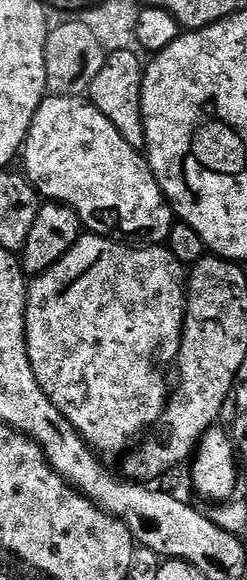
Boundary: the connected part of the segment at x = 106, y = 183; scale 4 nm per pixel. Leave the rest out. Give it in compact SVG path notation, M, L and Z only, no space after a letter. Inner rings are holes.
M49 94L38 105L28 139L22 148L23 174L32 182L37 195L53 203L64 203L78 213L81 224L96 237L119 240L124 245L164 245L172 235L174 212L154 177L147 158L106 121L94 104L76 95Z

